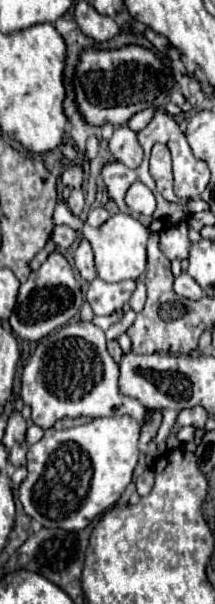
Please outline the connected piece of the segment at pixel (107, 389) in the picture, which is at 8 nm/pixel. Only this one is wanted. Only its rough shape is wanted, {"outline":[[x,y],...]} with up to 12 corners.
{"outline":[[104,330],[40,340],[22,400],[42,430],[68,416],[150,414],[118,390]]}

